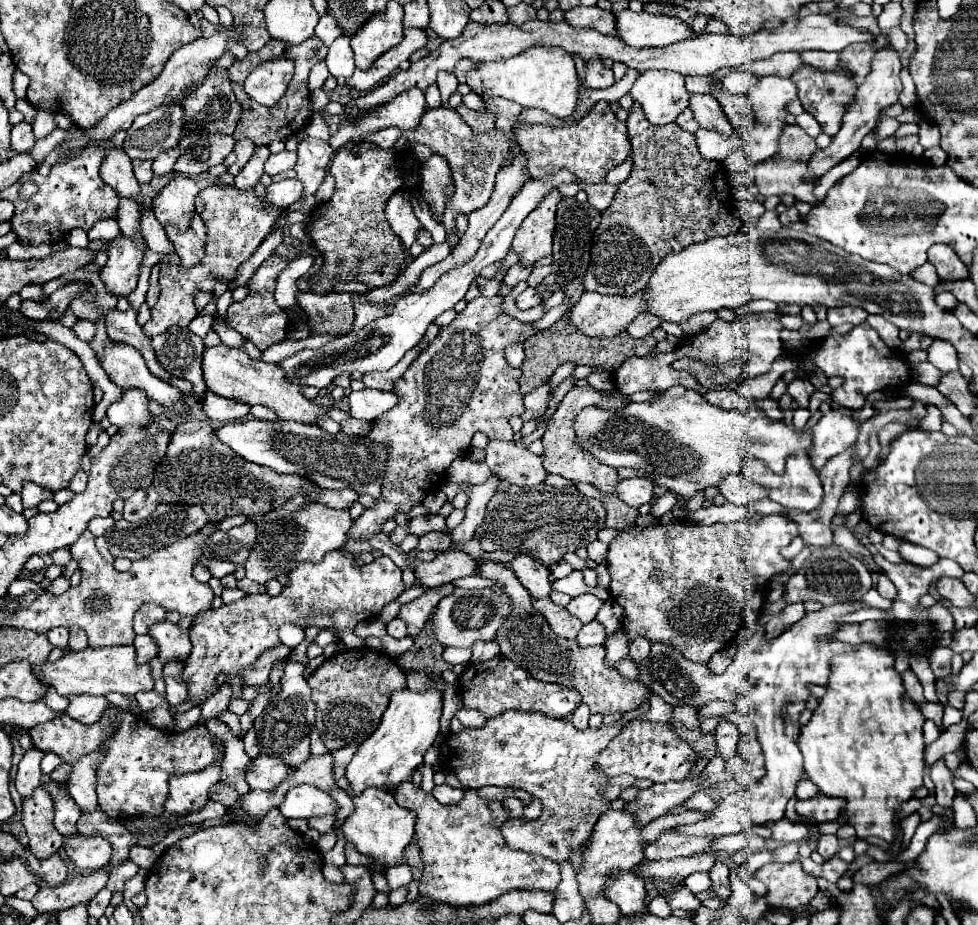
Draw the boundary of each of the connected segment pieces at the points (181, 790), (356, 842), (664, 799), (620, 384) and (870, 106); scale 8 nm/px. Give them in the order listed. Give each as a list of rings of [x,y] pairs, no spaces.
[[[214,761],[202,771],[172,775],[170,795],[164,805],[164,813],[194,813],[208,801],[212,785],[222,781],[222,761]]]
[[[366,789],[362,795],[352,797],[354,801],[354,813],[346,819],[346,823],[340,827],[344,837],[356,847],[360,855],[370,857],[372,861],[380,863],[384,869],[396,867],[404,863],[404,847],[410,843],[414,835],[414,823],[416,817],[410,809],[400,807],[392,793],[386,793],[384,789]]]
[[[702,773],[692,777],[692,779],[682,779],[682,781],[668,781],[668,783],[658,783],[642,793],[638,793],[638,799],[632,803],[626,803],[626,809],[630,809],[640,825],[650,823],[656,817],[666,815],[672,807],[682,805],[686,799],[690,799],[702,785]]]
[[[670,353],[632,357],[616,371],[616,389],[624,395],[632,395],[638,391],[666,391],[674,385],[694,389],[692,375],[673,369],[668,357],[670,358]]]
[[[880,49],[872,61],[872,73],[864,79],[864,83],[858,87],[858,97],[854,97],[854,109],[850,113],[846,113],[846,121],[842,121],[842,129],[834,135],[830,147],[820,149],[818,153],[812,155],[810,159],[810,171],[816,177],[822,177],[826,171],[830,171],[834,165],[838,165],[840,161],[844,161],[848,155],[856,153],[860,147],[862,137],[872,131],[882,115],[882,111],[890,105],[894,105],[898,101],[898,95],[902,93],[902,81],[900,81],[900,59],[896,57],[894,51],[886,51]]]

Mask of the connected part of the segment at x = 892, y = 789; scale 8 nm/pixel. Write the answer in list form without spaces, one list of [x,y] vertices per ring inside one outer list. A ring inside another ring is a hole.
[[[860,645],[858,651],[850,653],[850,655],[838,655],[832,661],[832,673],[830,673],[830,681],[826,685],[828,693],[820,699],[818,709],[814,711],[812,719],[808,725],[802,727],[800,739],[798,739],[798,747],[804,755],[804,771],[808,775],[808,779],[820,789],[820,793],[828,795],[828,797],[840,797],[846,801],[846,807],[842,811],[842,817],[848,819],[848,823],[856,829],[856,837],[858,839],[868,839],[868,837],[878,837],[882,841],[886,841],[888,845],[896,843],[896,835],[898,835],[898,827],[896,827],[896,811],[898,807],[912,799],[914,793],[922,787],[922,777],[924,777],[924,761],[922,761],[922,753],[924,753],[924,735],[922,735],[922,725],[924,725],[924,717],[920,713],[920,709],[906,697],[904,685],[902,685],[902,677],[894,671],[894,655],[886,653],[884,649],[876,649],[872,645]]]

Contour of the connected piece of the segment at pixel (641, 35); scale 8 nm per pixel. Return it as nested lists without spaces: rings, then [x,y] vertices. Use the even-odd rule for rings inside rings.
[[[630,9],[614,13],[616,37],[632,47],[664,47],[694,37],[682,21],[666,15],[634,13]]]

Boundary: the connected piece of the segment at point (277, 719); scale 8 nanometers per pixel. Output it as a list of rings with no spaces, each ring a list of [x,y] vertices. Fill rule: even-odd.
[[[286,663],[282,679],[280,679],[280,693],[276,697],[272,697],[272,701],[264,707],[262,715],[254,719],[254,731],[256,731],[256,741],[260,747],[262,755],[274,755],[274,757],[282,757],[282,761],[286,761],[288,765],[298,767],[300,763],[304,763],[310,753],[310,727],[308,727],[308,719],[306,713],[310,707],[314,707],[312,701],[312,689],[304,679],[304,665],[300,663]]]

